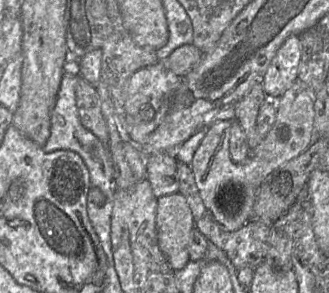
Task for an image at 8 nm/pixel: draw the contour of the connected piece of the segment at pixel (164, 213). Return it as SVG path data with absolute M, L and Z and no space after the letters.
M179 192L158 198L156 230L160 250L174 271L190 261L190 244L195 227L186 198Z

